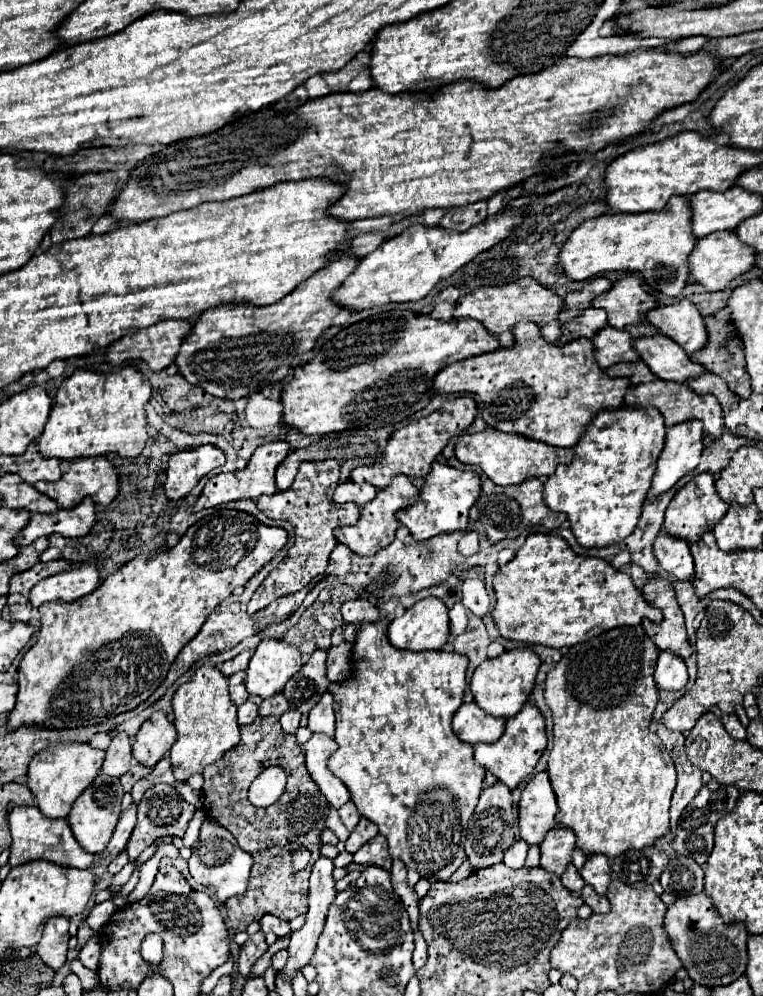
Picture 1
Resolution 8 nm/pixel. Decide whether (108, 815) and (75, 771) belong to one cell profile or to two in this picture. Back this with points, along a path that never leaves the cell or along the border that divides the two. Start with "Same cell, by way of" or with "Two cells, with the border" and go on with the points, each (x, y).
Two cells, with the border (67, 818), (76, 799), (84, 793), (100, 773)

